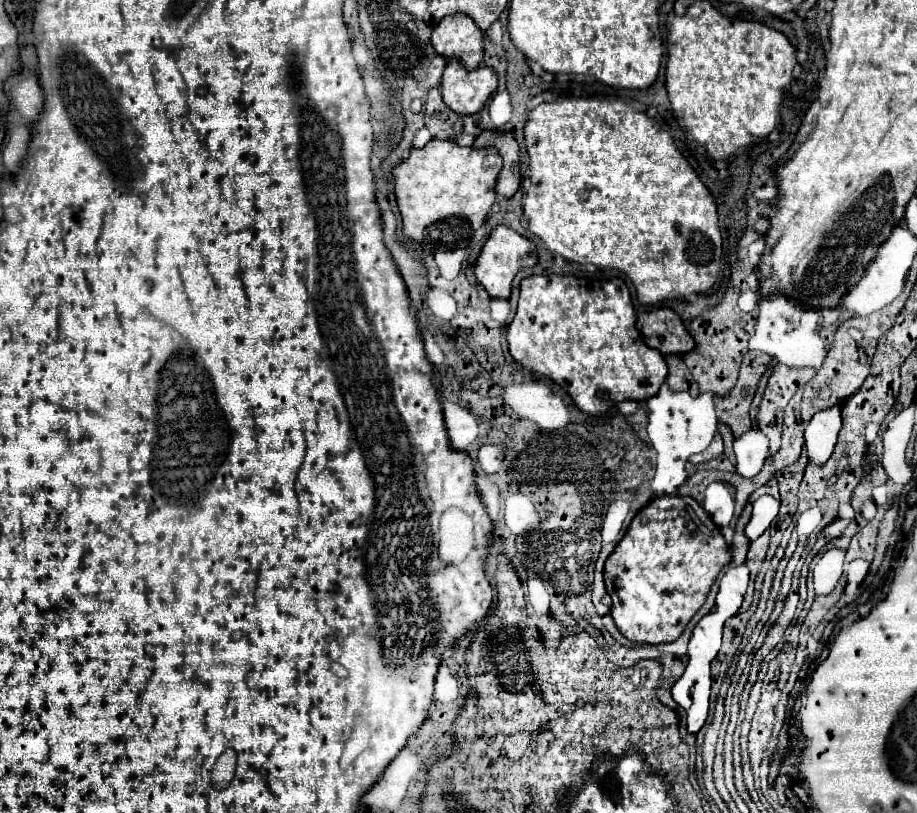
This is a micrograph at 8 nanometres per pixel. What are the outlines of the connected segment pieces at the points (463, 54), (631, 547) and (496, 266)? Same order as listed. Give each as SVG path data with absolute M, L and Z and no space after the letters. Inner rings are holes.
M466 15L442 19L434 27L430 43L438 55L462 61L466 71L476 69L484 57L484 33L478 31L476 23L466 19Z
M678 495L650 499L604 563L604 585L612 597L610 615L616 627L638 643L676 641L730 559L728 543L696 499Z
M498 225L490 233L488 241L484 243L484 247L482 247L480 255L478 255L478 261L474 265L474 275L476 275L478 283L488 291L488 295L492 299L508 299L510 297L510 287L512 287L514 275L520 269L524 269L524 267L534 267L536 261L538 261L538 257L536 257L536 245L530 239L518 235L510 227Z

